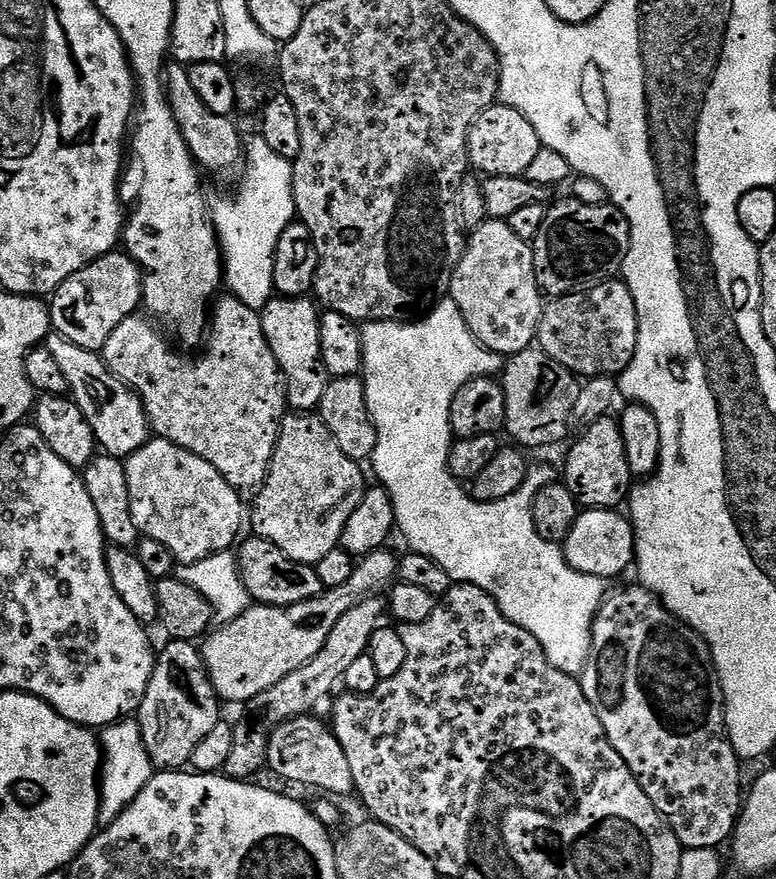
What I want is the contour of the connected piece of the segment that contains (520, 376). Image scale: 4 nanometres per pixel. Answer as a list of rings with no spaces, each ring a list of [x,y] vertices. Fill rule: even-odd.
[[[533,346],[507,357],[502,368],[502,383],[506,394],[504,426],[507,435],[512,435],[521,449],[544,448],[569,439],[568,426],[573,423],[574,404],[582,385],[575,372],[554,362],[539,346]]]

